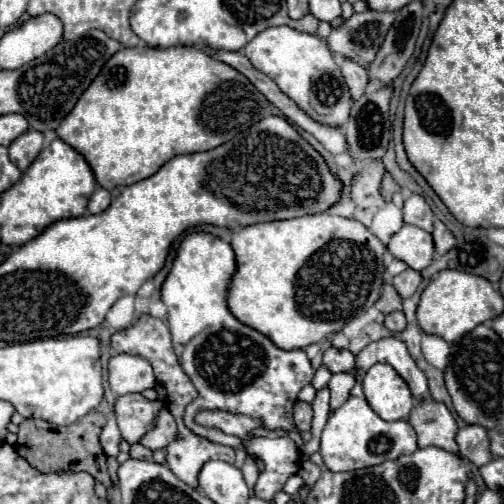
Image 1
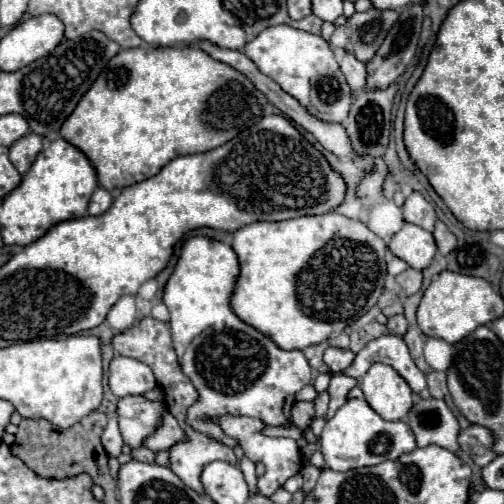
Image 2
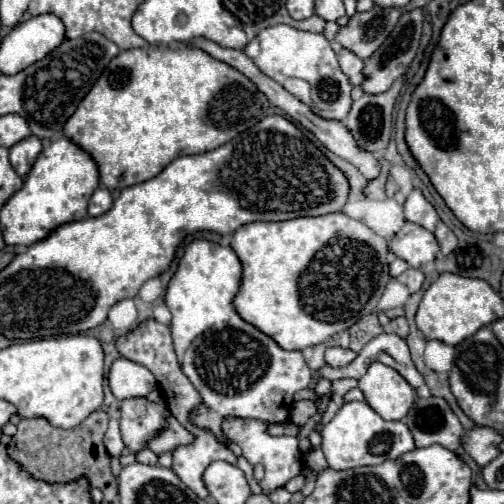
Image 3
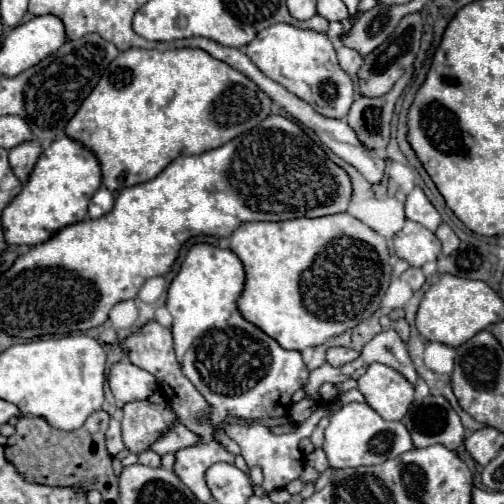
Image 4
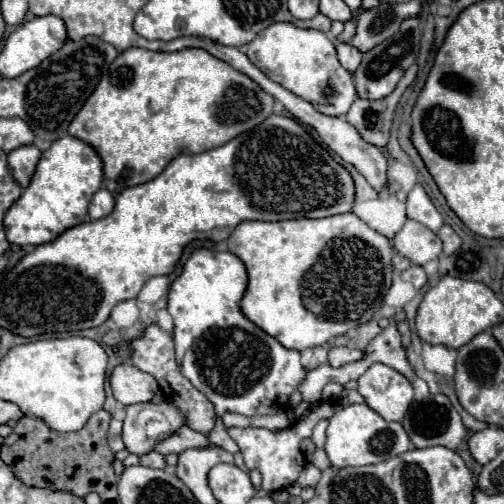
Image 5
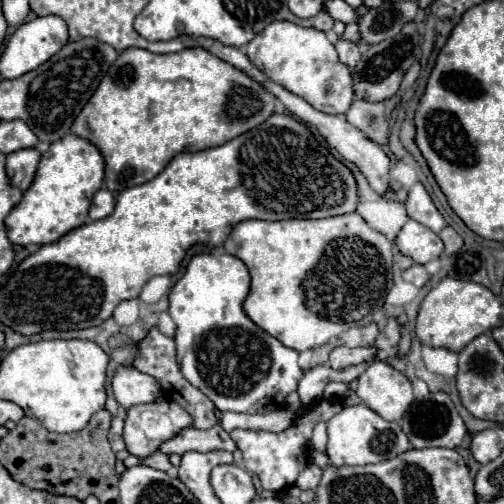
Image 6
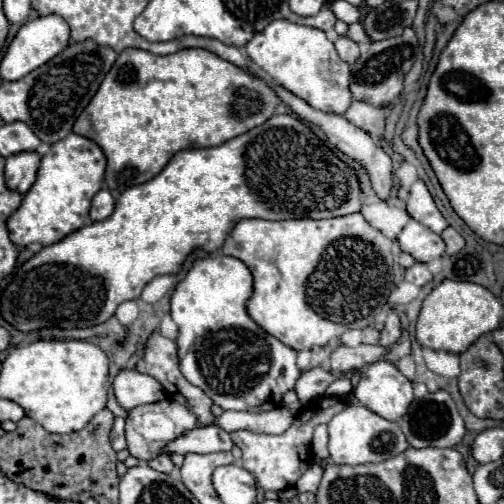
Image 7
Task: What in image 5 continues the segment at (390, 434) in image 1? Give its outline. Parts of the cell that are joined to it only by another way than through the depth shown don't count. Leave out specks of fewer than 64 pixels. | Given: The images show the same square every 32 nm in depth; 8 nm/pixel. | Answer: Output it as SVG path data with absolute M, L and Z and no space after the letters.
M350 404L340 408L330 420L326 430L326 446L324 446L330 464L334 468L344 466L366 466L378 464L388 458L394 458L406 450L410 450L410 438L398 422L386 422L366 404Z

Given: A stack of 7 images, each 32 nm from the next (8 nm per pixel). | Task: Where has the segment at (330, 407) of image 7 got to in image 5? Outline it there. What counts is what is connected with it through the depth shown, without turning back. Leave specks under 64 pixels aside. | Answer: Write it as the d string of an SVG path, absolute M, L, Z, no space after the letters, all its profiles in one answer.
M318 402L310 408L310 414L306 418L300 418L296 420L290 428L282 430L282 432L270 432L270 430L264 430L264 428L230 428L228 434L230 438L240 446L240 452L244 456L244 464L248 470L258 470L262 474L262 488L268 490L268 492L274 492L274 490L284 490L288 488L290 484L296 482L298 474L304 470L306 466L306 458L300 450L300 444L304 438L310 438L312 436L312 430L314 426L324 418L328 420L334 412L338 410L338 404L334 402L334 406L330 402Z

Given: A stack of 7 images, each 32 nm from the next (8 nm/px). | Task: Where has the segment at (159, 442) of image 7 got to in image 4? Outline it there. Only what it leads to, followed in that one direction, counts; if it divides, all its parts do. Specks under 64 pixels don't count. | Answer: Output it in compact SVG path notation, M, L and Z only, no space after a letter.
M128 402L124 404L122 440L130 452L140 454L148 450L160 436L164 436L164 432L172 430L178 422L180 420L168 402Z

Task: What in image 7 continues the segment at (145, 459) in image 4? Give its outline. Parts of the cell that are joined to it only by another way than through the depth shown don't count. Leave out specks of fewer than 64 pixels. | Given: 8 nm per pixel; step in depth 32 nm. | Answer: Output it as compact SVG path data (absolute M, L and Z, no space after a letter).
M160 454L158 458L152 458L148 462L148 466L154 468L154 470L158 470L158 472L164 472L164 474L170 474L174 470L174 464L172 464L170 456L166 456L166 454Z

